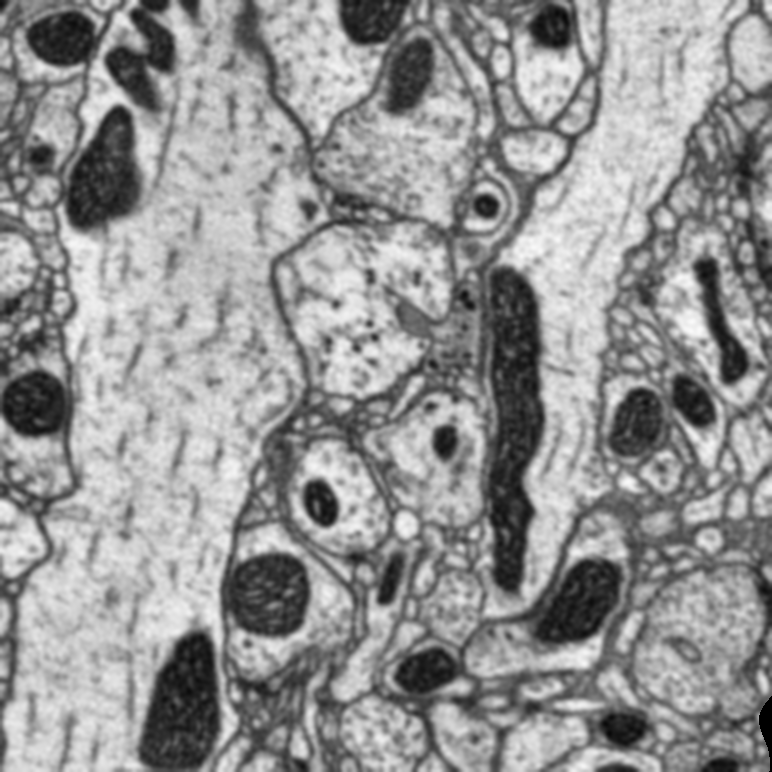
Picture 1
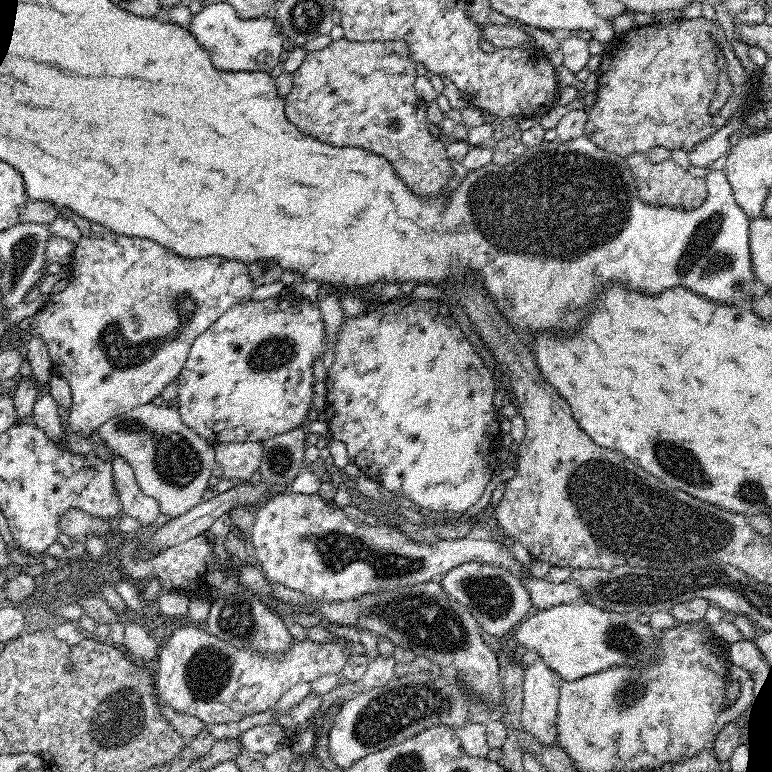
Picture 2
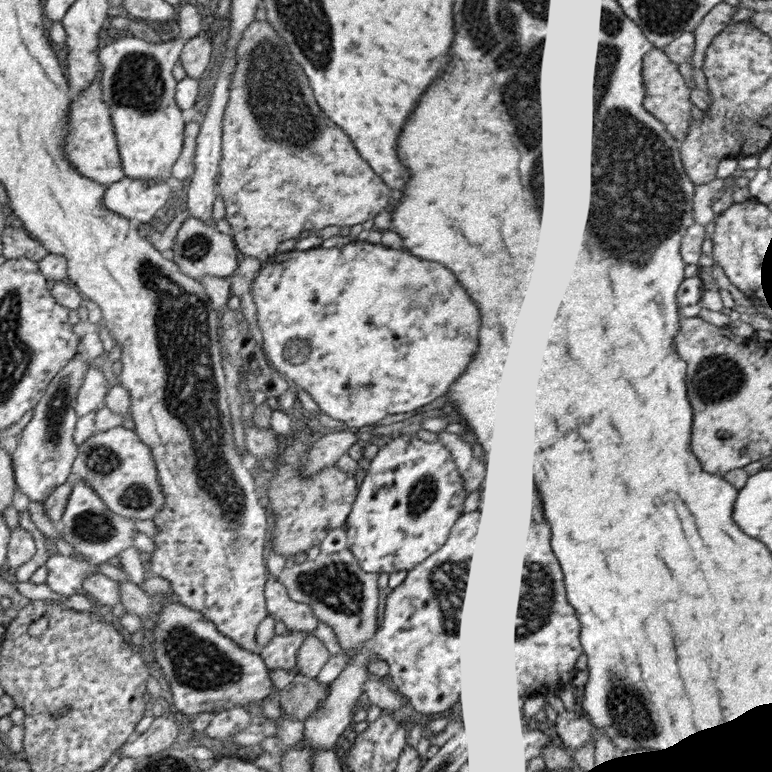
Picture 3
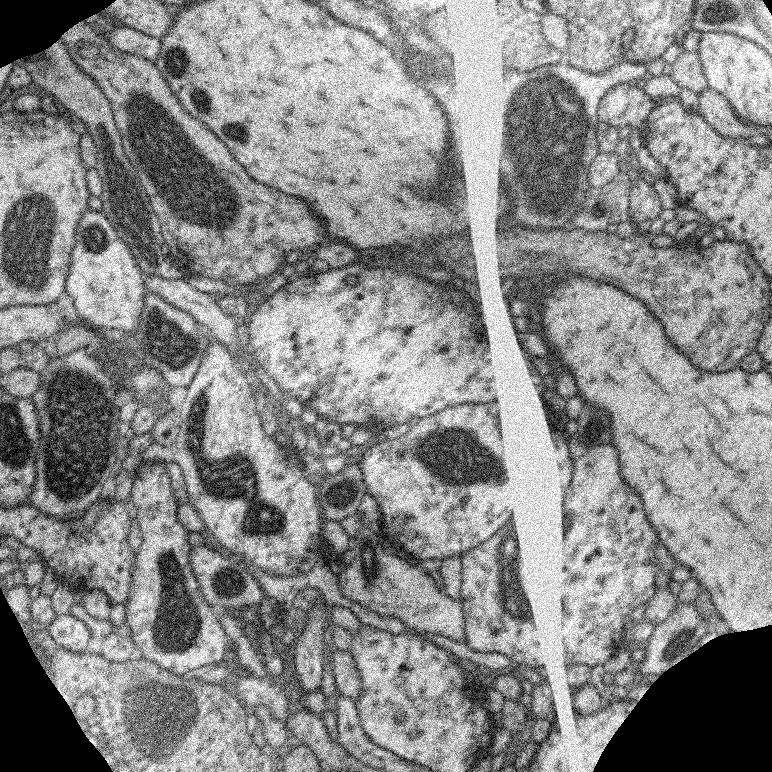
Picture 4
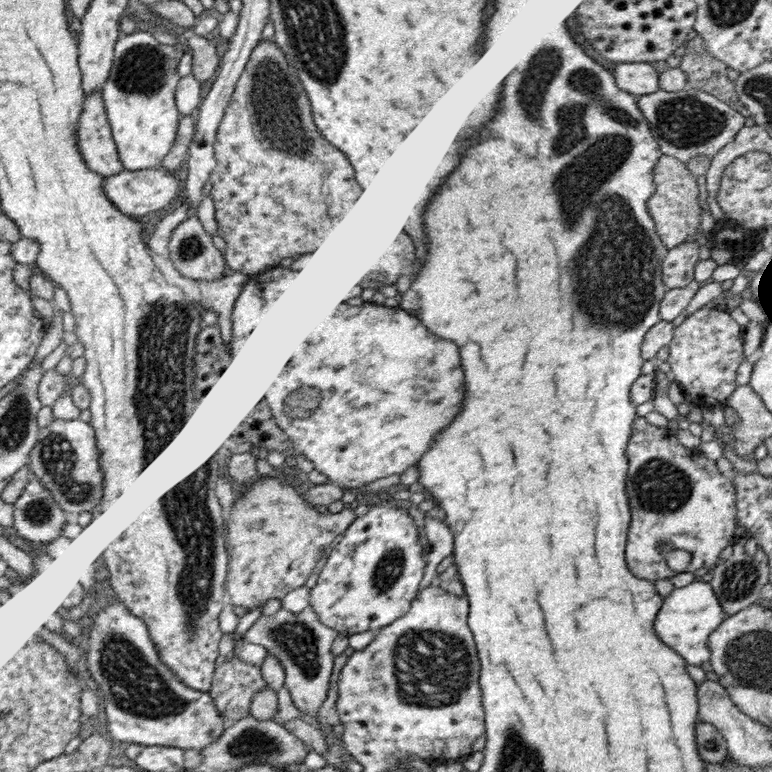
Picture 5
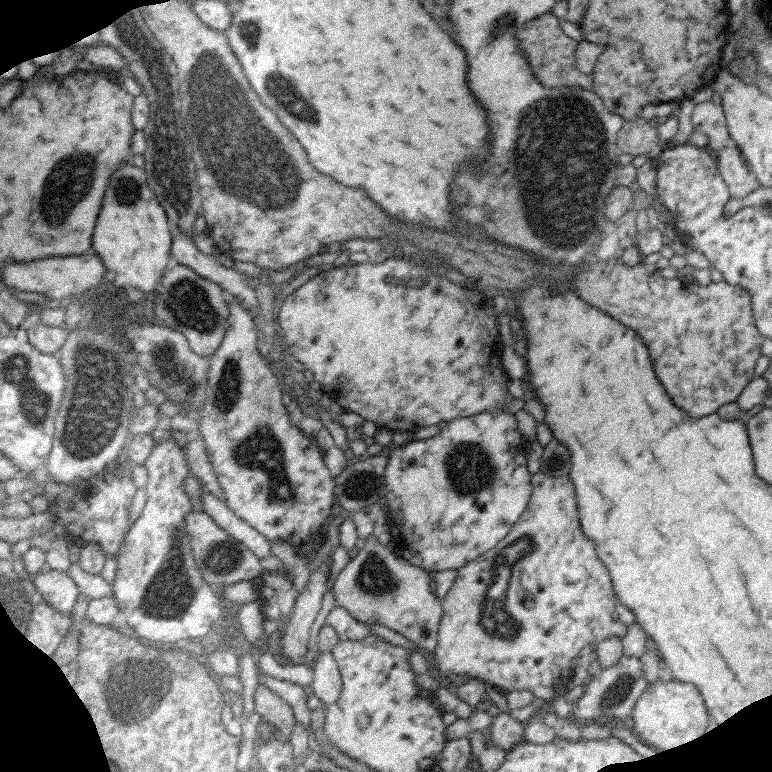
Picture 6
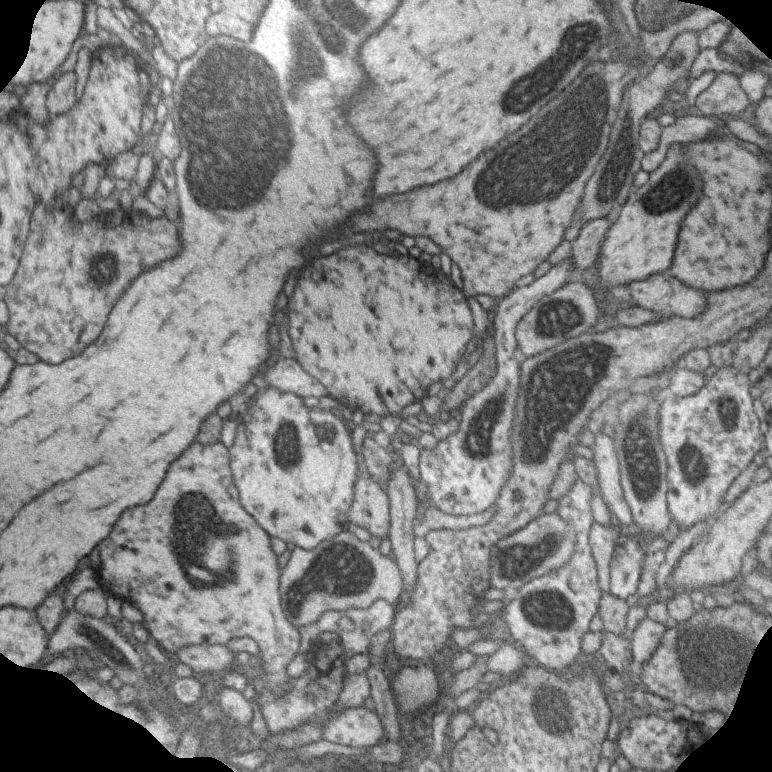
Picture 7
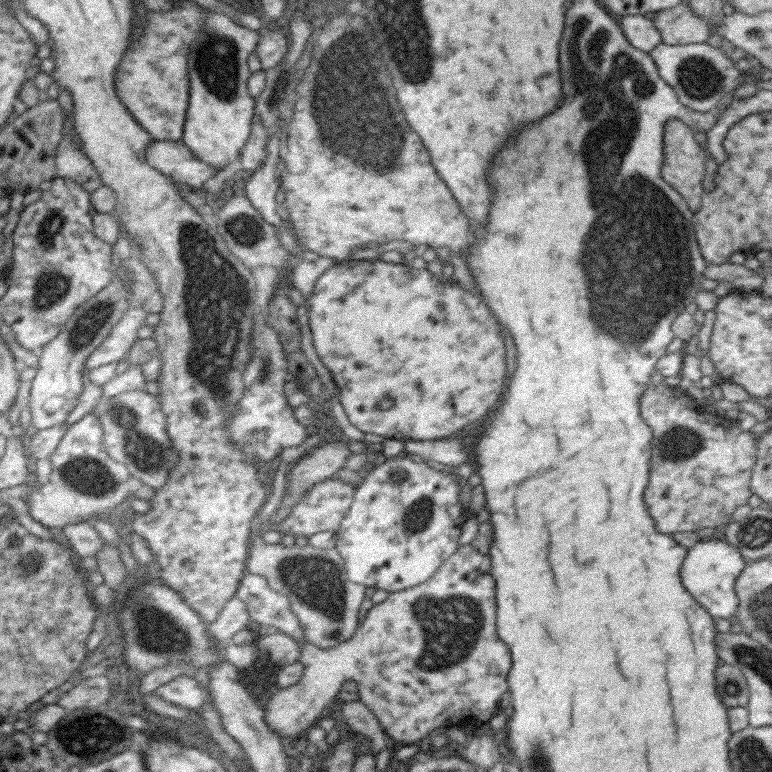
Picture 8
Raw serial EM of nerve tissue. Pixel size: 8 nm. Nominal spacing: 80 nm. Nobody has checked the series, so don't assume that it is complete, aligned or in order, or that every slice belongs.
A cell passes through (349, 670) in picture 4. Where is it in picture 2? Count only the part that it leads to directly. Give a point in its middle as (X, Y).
(74, 521)

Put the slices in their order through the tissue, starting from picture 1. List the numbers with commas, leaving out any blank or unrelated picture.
1, 5, 3, 8, 7, 2, 6, 4

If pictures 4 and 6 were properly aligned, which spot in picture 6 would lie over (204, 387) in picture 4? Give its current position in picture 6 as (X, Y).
(232, 362)

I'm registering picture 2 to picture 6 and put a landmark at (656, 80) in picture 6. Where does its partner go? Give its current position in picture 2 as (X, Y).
(622, 95)

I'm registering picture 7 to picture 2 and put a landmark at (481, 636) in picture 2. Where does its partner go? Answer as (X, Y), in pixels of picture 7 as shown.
(593, 338)

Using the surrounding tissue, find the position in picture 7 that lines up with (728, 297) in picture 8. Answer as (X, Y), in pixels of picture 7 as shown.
(144, 77)

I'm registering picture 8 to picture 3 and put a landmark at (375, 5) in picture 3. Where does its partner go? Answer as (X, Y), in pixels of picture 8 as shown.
(482, 13)

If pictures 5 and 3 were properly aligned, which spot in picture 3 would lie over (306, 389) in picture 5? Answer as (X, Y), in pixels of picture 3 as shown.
(297, 337)

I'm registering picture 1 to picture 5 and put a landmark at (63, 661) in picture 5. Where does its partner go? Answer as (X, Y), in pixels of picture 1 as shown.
(648, 600)

